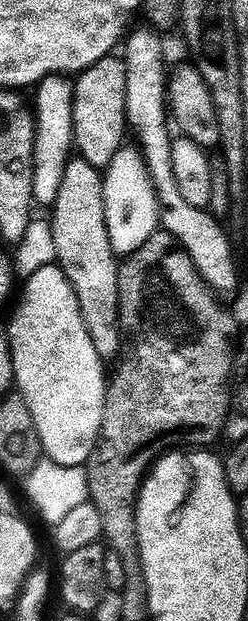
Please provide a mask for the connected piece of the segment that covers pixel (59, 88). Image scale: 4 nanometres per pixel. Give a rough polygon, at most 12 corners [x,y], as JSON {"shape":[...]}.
{"shape":[[74,86],[35,93],[33,197],[51,208],[74,149]]}

